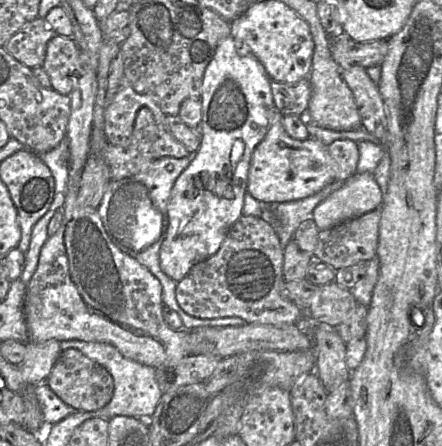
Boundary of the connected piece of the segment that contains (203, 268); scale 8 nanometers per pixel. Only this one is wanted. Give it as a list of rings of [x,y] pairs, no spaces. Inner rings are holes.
[[[241,216],[218,251],[196,263],[176,285],[176,301],[196,318],[239,317],[246,324],[302,324],[308,314],[287,296],[283,279],[284,249],[272,226],[258,216]]]

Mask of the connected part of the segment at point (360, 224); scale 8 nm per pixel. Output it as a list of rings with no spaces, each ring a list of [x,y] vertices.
[[[378,208],[329,229],[320,230],[313,252],[313,259],[329,265],[334,270],[372,260],[377,255],[380,218],[381,211]]]

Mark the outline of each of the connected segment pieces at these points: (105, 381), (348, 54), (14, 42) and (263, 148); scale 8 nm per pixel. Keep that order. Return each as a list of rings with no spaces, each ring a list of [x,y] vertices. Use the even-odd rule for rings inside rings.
[[[76,349],[60,352],[46,384],[66,404],[78,411],[95,411],[106,406],[113,395],[113,380],[107,370]]]
[[[343,33],[338,38],[331,38],[330,50],[333,59],[341,68],[362,66],[368,68],[383,62],[387,51],[387,40],[358,42]]]
[[[37,17],[14,34],[3,48],[30,69],[42,67],[47,44],[55,35],[46,21]]]
[[[276,112],[276,118],[271,123],[265,138],[256,146],[252,154],[247,192],[261,203],[283,203],[301,200],[317,193],[333,180],[332,163],[327,146],[313,137],[305,140],[290,137],[283,127],[283,116]]]

